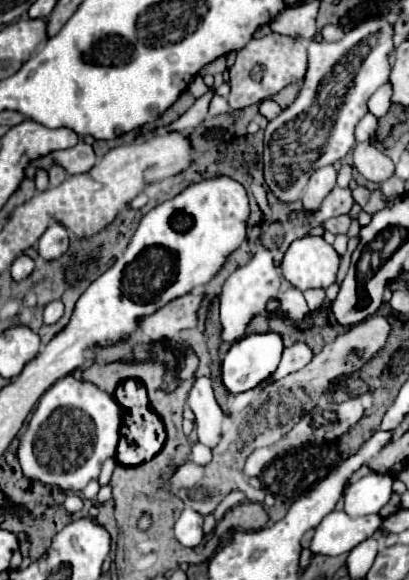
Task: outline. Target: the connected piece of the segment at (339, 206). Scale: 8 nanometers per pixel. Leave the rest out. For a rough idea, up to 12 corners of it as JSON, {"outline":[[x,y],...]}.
{"outline":[[335,186],[315,212],[291,212],[287,222],[323,224],[347,214],[353,206],[351,190]]}

